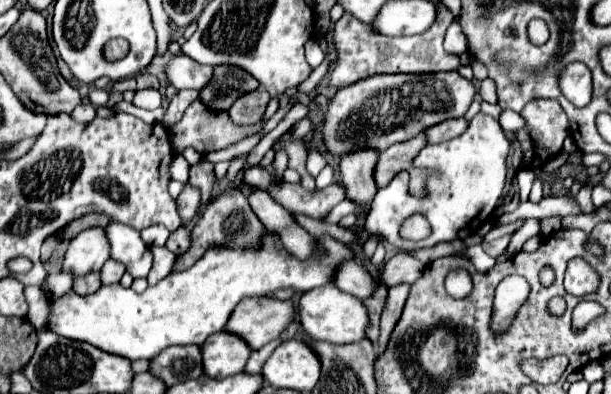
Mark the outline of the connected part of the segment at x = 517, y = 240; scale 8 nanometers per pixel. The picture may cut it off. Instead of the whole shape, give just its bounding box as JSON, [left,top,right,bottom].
[507,220,539,256]

